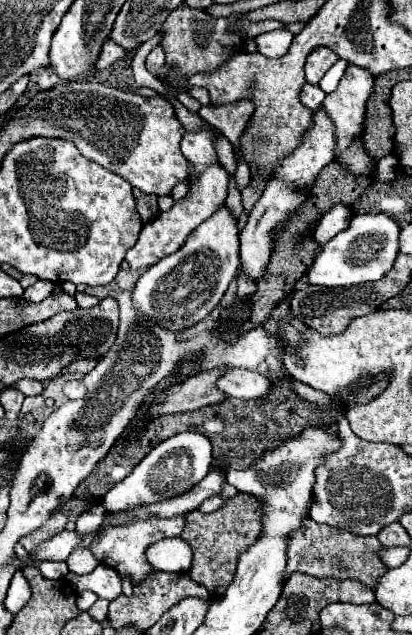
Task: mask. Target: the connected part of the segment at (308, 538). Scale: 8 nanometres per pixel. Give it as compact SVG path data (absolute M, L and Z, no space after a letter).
M306 518L304 528L296 532L288 540L288 568L286 578L294 572L304 572L316 578L356 578L364 582L368 588L374 588L374 582L382 572L386 572L386 566L380 562L376 548L382 546L376 536L354 536L346 530L330 528L326 524L318 524L310 518Z

